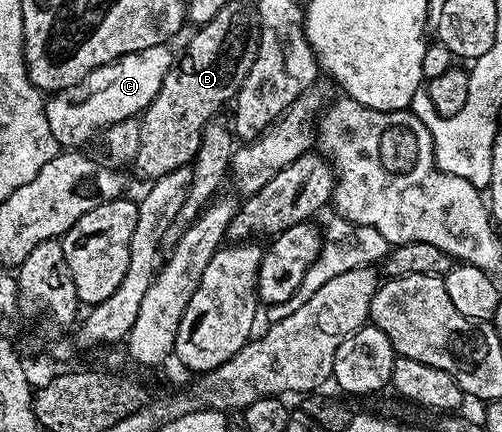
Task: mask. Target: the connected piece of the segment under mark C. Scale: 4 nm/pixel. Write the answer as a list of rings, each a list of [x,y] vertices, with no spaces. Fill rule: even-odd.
[[[169,43],[148,46],[148,50],[136,50],[132,54],[124,54],[111,64],[92,70],[84,81],[86,97],[79,104],[74,104],[73,95],[58,94],[46,100],[46,117],[48,130],[52,130],[52,138],[66,150],[78,150],[85,140],[99,135],[100,130],[108,129],[114,123],[135,119],[146,111],[154,101],[164,78],[176,63],[176,52],[170,49]]]

